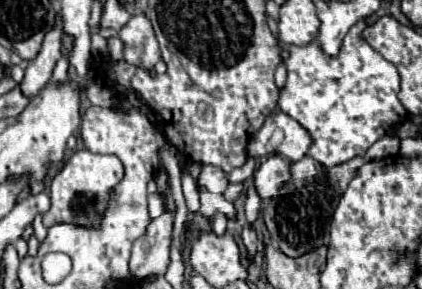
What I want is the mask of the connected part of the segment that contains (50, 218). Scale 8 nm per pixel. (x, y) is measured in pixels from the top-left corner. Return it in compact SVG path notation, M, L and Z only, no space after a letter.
M88 149L76 151L62 171L52 179L50 199L52 207L44 213L44 225L52 223L100 223L100 215L108 203L108 191L124 177L124 167L116 155L98 155Z

